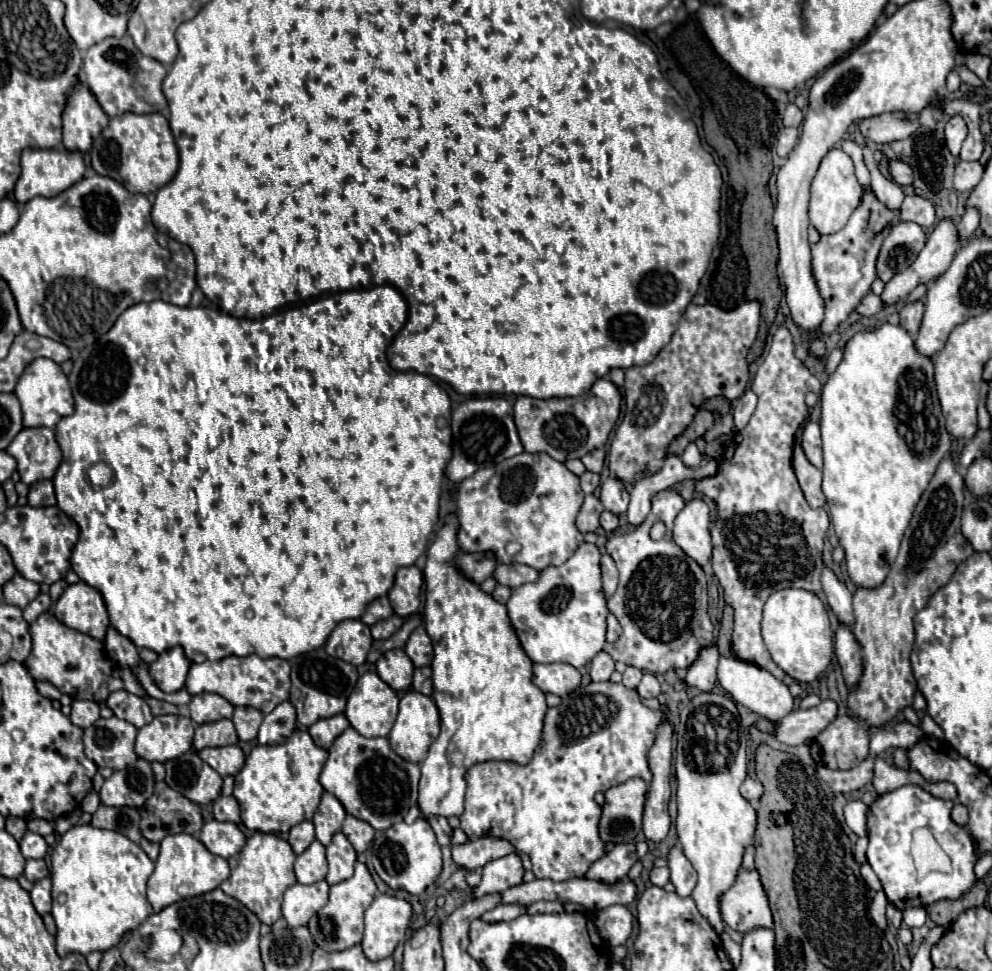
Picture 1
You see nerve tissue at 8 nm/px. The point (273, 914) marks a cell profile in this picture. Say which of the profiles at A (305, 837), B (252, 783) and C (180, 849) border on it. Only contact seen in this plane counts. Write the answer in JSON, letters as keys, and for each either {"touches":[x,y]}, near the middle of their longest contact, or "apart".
{"A":{"touches":[291,847]},"B":{"touches":[270,833]},"C":{"touches":[229,872]}}

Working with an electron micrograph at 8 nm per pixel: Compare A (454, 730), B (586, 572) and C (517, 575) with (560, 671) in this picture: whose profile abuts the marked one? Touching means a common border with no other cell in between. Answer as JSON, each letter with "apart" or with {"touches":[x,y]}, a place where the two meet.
{"A":{"touches":[534,683]},"B":{"touches":[559,662]},"C":"apart"}

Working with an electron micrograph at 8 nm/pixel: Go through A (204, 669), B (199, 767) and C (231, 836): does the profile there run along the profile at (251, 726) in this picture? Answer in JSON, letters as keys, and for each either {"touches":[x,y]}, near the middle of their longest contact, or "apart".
{"A":{"touches":[252,707]},"B":"apart","C":"apart"}

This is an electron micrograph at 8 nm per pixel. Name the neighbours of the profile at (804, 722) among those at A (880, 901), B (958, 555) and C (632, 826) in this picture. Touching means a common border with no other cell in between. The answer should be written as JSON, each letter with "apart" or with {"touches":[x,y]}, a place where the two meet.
{"A":"apart","B":{"touches":[825,727]},"C":"apart"}

